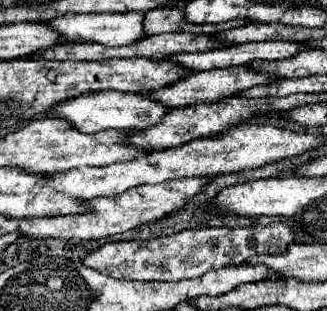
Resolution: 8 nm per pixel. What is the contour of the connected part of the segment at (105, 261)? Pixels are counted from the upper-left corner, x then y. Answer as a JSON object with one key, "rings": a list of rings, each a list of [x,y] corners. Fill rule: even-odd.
{"rings":[[[274,223],[268,227],[204,227],[204,229],[184,229],[170,237],[160,237],[152,241],[124,241],[106,243],[100,249],[84,257],[84,265],[106,273],[114,279],[136,279],[136,281],[180,281],[200,277],[206,271],[220,269],[226,265],[240,265],[258,253],[278,253],[284,251],[294,241],[294,233],[284,223]]]}

